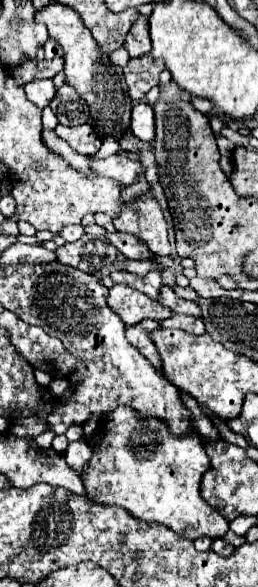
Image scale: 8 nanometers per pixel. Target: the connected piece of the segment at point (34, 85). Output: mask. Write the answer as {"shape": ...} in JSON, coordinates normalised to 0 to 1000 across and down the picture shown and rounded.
{"shape":[[[178,133],[178,136],[124,136],[93,150],[101,150],[109,170],[124,170],[147,184],[194,181],[202,164],[217,160],[217,147],[209,147],[209,140],[194,133]]]}

